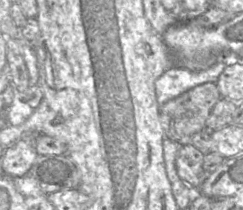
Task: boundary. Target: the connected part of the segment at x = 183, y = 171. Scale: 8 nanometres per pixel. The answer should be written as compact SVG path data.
M184 144L179 147L175 165L178 176L188 186L199 189L207 178L203 169L205 154L192 144Z

